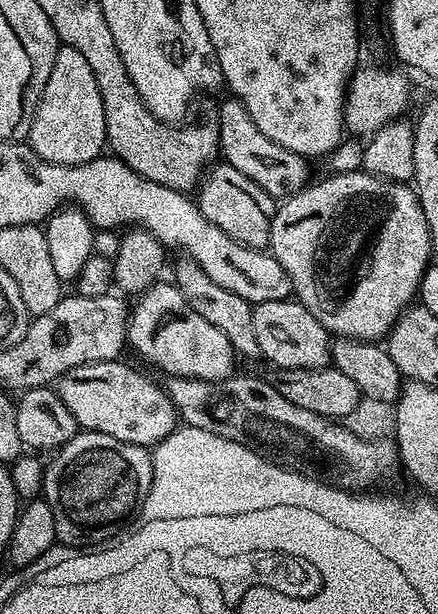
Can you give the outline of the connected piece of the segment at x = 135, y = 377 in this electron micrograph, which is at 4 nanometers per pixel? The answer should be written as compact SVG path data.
M123 360L94 362L73 368L57 379L57 392L83 430L154 448L162 438L169 437L177 429L175 405L166 389L146 378L141 371L126 366Z

